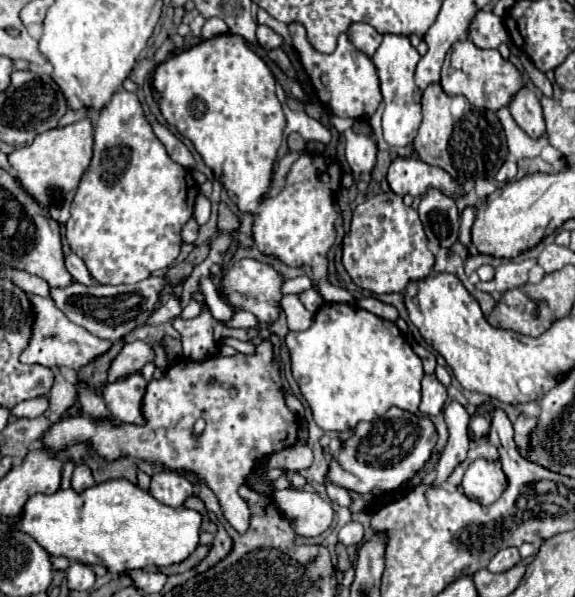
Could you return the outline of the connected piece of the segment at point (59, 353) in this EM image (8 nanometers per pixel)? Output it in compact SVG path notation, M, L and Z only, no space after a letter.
M32 296L32 304L36 304L36 324L34 324L34 336L32 336L28 348L20 356L20 360L24 364L42 364L48 368L68 366L72 370L80 370L112 348L110 340L102 340L102 338L90 334L86 328L72 324L64 316L64 312L60 312L60 308L54 304L52 298Z

